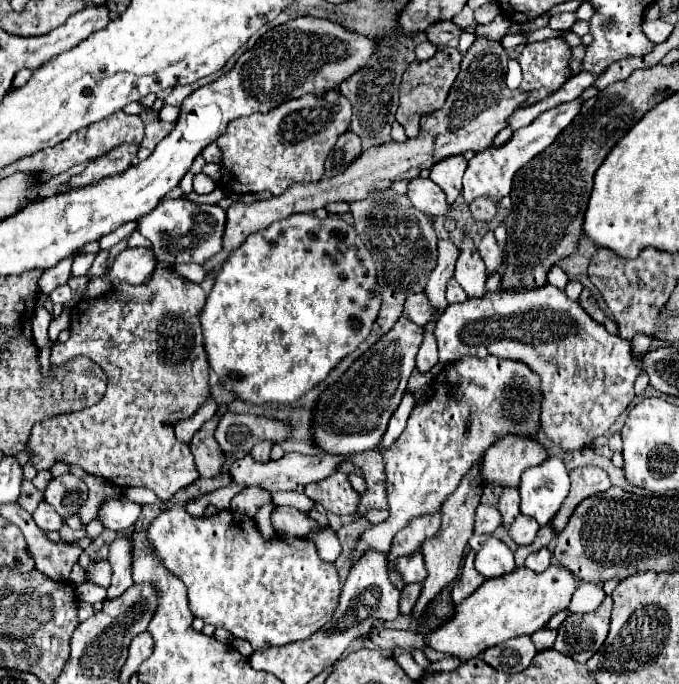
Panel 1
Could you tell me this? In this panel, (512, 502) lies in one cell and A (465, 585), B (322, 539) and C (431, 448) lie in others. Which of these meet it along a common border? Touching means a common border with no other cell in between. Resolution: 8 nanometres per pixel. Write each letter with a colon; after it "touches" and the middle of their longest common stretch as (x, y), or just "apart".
A: apart
B: apart
C: apart

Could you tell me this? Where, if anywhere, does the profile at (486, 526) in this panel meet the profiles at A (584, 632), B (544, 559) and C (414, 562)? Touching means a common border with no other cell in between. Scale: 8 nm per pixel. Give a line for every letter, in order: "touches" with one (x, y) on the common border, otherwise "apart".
A: apart
B: apart
C: apart

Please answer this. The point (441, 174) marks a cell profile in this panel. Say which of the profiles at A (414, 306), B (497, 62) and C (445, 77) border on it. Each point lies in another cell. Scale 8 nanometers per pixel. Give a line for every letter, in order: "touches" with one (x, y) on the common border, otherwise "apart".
A: apart
B: touches (445, 157)
C: apart

